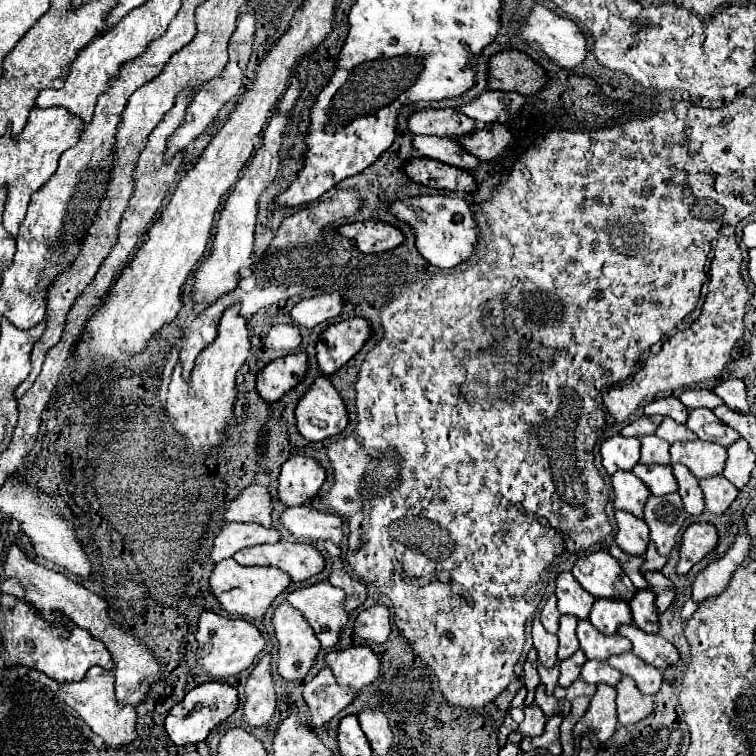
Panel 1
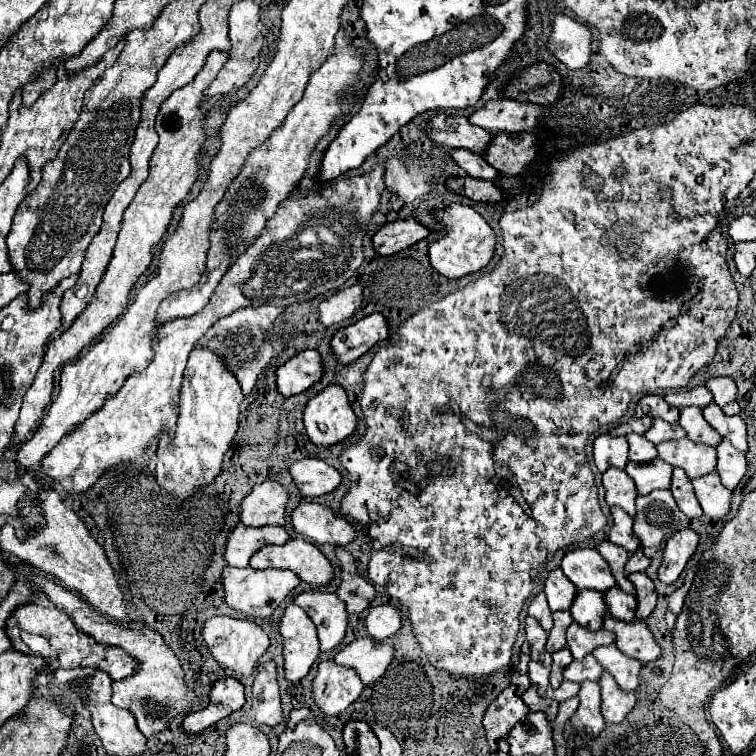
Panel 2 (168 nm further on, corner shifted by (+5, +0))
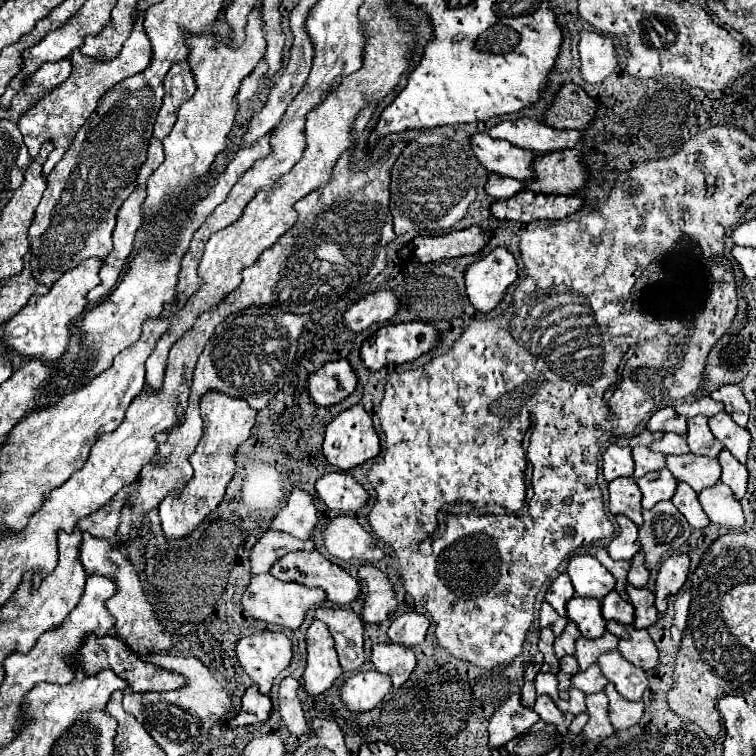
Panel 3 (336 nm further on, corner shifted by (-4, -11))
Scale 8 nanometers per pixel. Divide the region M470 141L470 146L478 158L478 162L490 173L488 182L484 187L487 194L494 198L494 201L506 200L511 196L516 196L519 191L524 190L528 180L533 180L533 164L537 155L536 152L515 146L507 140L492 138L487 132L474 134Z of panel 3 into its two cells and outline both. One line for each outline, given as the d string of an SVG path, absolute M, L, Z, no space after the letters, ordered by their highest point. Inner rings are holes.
M487 132L474 134L470 141L478 162L489 173L515 178L525 183L533 180L536 152L515 146L507 140L492 138Z
M490 173L488 178L488 182L484 187L487 194L494 198L494 201L506 200L511 196L516 196L519 191L524 190L526 187L526 183L521 180L499 176L499 174L495 173Z

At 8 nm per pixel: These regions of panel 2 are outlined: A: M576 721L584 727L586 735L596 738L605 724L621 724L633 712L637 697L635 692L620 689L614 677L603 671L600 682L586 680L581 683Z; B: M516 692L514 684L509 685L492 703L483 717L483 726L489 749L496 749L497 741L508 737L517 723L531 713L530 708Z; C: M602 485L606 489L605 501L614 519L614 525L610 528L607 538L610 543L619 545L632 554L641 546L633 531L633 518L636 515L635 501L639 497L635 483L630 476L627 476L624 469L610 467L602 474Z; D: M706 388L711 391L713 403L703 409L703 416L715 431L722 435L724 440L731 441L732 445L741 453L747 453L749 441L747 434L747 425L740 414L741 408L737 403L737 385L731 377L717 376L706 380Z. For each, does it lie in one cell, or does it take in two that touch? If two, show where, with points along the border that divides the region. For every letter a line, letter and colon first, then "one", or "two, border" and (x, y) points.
A: two, border (599, 682), (600, 712), (606, 722)
B: one
C: two, border (610, 508), (616, 505), (633, 517)
D: two, border (713, 403), (715, 402), (729, 415), (738, 415)

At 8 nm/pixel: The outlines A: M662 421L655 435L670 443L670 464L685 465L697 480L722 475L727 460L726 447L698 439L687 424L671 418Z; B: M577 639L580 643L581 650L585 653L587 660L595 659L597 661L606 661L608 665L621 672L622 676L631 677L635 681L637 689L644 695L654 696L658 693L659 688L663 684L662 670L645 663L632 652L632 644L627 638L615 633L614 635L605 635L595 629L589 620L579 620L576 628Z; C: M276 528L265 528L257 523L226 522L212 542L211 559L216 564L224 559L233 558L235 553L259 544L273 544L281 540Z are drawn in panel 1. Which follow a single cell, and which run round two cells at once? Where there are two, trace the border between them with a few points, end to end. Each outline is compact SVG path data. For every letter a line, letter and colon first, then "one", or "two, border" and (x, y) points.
A: two, border (697, 438), (692, 440), (676, 440), (670, 444)
B: two, border (631, 652), (627, 651), (612, 655), (606, 662)
C: one

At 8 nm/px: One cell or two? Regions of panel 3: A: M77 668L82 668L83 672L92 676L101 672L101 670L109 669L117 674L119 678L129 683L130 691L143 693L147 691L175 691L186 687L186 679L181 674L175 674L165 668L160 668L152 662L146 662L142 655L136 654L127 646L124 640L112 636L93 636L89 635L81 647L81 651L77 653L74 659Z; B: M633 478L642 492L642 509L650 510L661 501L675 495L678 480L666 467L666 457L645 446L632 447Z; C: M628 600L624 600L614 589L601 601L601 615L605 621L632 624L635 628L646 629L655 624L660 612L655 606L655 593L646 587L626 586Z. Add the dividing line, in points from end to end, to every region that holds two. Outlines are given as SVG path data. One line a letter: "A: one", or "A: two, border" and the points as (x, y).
A: one
B: two, border (665, 467), (648, 471), (637, 481)
C: two, border (629, 600), (634, 609), (632, 624)

